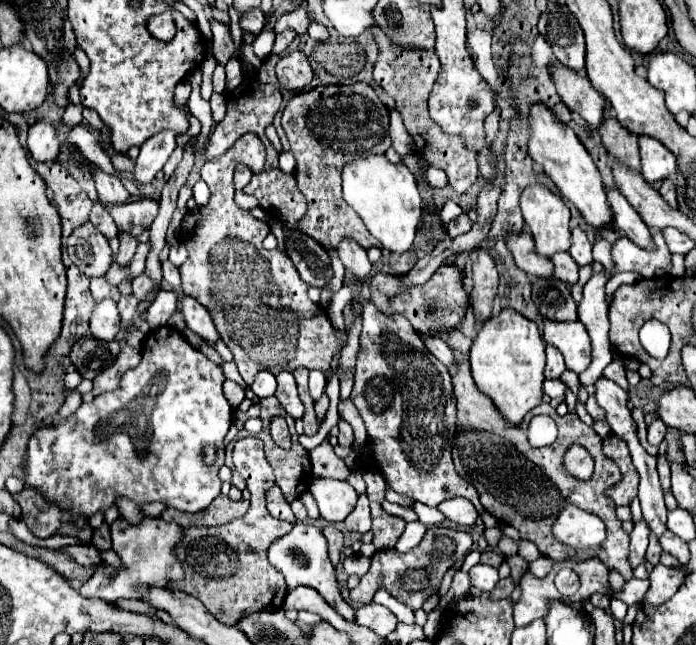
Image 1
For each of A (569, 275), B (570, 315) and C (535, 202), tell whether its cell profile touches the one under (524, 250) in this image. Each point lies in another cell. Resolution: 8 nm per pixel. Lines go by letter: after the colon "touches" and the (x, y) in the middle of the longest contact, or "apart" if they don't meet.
A: touches (553, 268)
B: touches (544, 277)
C: touches (534, 246)

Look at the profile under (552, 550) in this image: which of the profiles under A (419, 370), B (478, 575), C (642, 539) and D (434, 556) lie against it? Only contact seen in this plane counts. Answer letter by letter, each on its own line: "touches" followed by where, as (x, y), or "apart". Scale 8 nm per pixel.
A: touches (452, 448)
B: apart
C: touches (629, 552)
D: apart

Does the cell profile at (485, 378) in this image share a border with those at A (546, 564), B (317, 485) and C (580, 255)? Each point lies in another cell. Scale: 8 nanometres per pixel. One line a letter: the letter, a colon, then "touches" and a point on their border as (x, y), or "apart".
A: apart
B: apart
C: apart

